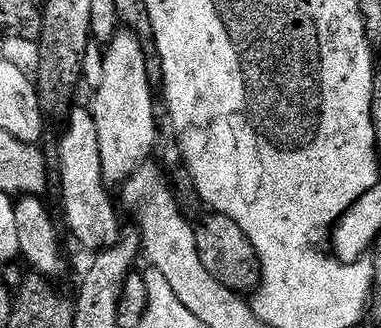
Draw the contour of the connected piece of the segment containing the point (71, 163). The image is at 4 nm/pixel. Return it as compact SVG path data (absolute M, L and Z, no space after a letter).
M75 110L72 112L67 130L59 144L59 162L61 164L61 196L63 210L68 226L78 242L85 248L100 252L114 248L122 239L122 223L109 196L110 189L104 182L101 170L101 146L98 141L96 120L90 111Z

